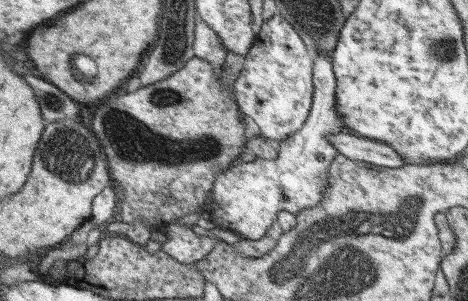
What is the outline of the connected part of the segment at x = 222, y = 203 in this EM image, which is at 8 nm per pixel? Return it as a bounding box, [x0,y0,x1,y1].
[209,55,344,240]

